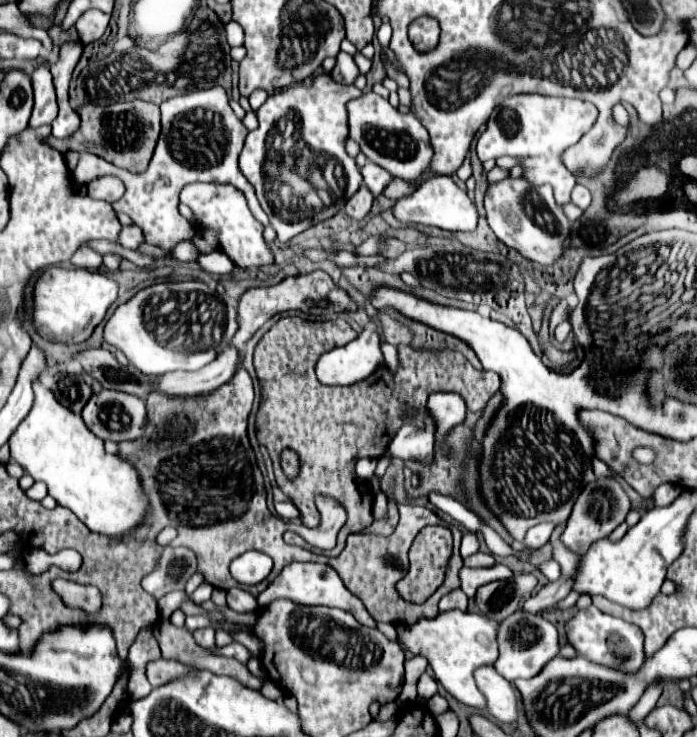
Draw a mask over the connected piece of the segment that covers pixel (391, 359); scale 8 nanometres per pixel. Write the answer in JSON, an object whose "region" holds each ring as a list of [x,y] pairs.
{"region":[[[381,342],[381,352],[383,352],[383,358],[385,358],[385,366],[389,368],[389,370],[397,370],[397,348],[395,346],[391,346],[391,344],[387,344],[387,342]]]}

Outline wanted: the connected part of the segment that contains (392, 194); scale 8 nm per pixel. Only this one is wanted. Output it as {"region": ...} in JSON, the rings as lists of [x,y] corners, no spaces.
{"region":[[[393,178],[393,180],[387,184],[387,188],[383,190],[383,196],[397,202],[397,200],[401,200],[401,198],[405,198],[405,196],[411,196],[411,194],[417,190],[417,182],[419,182],[419,178],[417,178],[417,180]]]}

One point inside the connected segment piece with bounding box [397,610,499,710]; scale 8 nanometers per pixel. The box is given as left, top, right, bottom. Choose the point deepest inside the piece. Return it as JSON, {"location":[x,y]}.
{"location":[456,643]}

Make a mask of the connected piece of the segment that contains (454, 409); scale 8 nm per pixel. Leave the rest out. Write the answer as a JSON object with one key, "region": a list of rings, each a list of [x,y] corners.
{"region":[[[435,392],[429,396],[427,410],[429,410],[429,416],[433,416],[433,426],[437,428],[435,442],[441,446],[441,450],[447,450],[447,444],[445,444],[447,432],[463,424],[465,420],[465,414],[467,414],[465,400],[455,392]]]}

